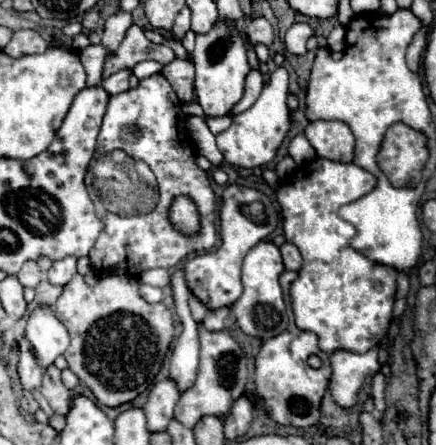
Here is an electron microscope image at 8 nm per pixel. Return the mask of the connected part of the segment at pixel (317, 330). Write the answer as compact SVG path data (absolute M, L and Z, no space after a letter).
M314 158L300 164L276 192L284 216L284 236L304 258L302 270L298 272L300 276L290 288L296 326L300 330L314 332L318 336L320 350L326 354L336 350L364 354L382 342L392 320L398 272L394 268L374 264L352 250L350 240L356 230L338 218L340 206L356 202L374 186L376 178L352 162L342 164L326 158Z

